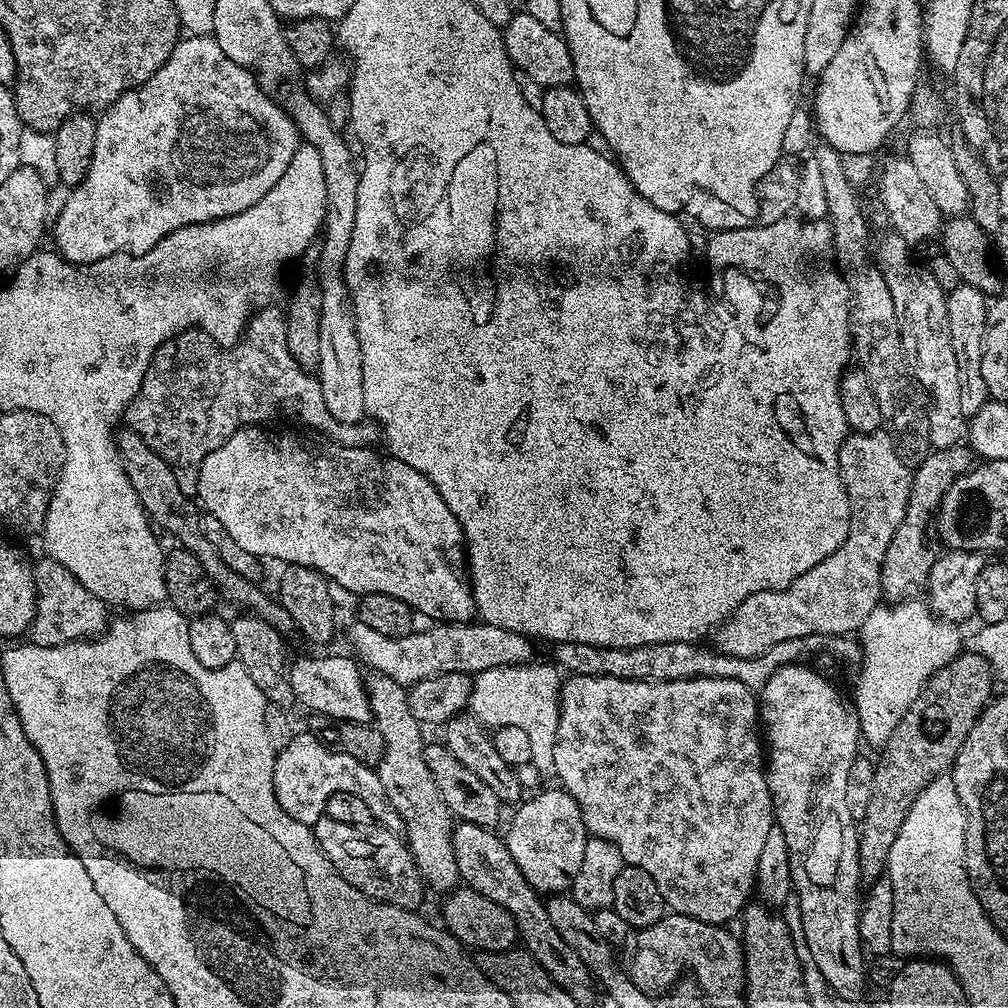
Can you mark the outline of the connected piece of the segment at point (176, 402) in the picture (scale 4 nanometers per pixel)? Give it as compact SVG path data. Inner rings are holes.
M276 306L253 311L251 320L244 326L240 341L230 348L220 347L207 334L194 327L158 346L154 358L150 358L150 366L146 366L138 394L134 394L128 404L126 424L128 420L127 427L148 441L150 447L157 449L164 461L172 465L178 478L178 490L195 497L198 474L202 470L202 462L206 462L206 454L218 450L218 446L222 446L222 442L226 442L226 438L230 438L238 429L268 422L264 420L270 419L275 412L281 412L286 419L297 420L308 428L317 428L320 431L317 433L337 444L345 444L348 448L372 448L382 440L379 424L339 424L334 414L326 410L319 379L304 372L302 366L294 362L294 354L290 354L290 348L286 346L284 313L279 307L276 309Z

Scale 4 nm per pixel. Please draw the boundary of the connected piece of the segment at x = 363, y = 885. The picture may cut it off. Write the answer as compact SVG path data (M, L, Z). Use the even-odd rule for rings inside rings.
M326 815L320 816L311 829L336 873L363 896L399 908L416 910L421 907L419 904L424 900L426 885L407 843L397 833L380 827L376 822L361 828L346 826L346 822L334 822L334 818Z

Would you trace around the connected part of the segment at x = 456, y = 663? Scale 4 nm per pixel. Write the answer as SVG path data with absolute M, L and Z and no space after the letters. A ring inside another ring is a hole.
M440 622L434 630L412 631L409 636L397 640L386 638L386 634L378 634L378 630L370 630L370 626L365 624L353 624L348 632L348 640L359 663L369 664L372 672L380 672L403 686L417 684L438 674L477 674L494 667L527 665L533 659L533 641L529 637L483 622Z

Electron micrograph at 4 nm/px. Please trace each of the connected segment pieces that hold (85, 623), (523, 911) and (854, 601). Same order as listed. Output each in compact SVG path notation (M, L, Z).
M41 558L35 561L35 580L36 580L36 613L33 616L30 627L31 643L38 646L58 646L59 644L68 644L72 640L83 640L88 637L95 638L107 629L110 623L109 609L96 596L90 594L90 590L86 590L86 586L82 586L82 582L78 582L78 578L74 578L74 574L70 574L70 570L66 570L66 566L62 566L62 562L54 562L47 558Z
M457 823L452 829L454 842L454 858L458 862L458 874L467 887L478 894L490 898L490 902L498 902L502 910L506 910L514 918L516 930L523 947L550 974L552 981L564 988L578 1002L584 1002L588 996L588 980L590 973L584 967L582 958L562 942L562 934L550 926L550 917L544 909L545 901L541 893L524 880L522 870L514 858L510 858L510 850L503 839L496 837L497 833L490 828L474 826L473 824Z
M884 430L852 432L844 437L838 450L838 462L850 502L850 530L846 542L842 542L842 546L830 554L830 558L806 570L806 574L781 592L750 594L750 598L746 598L738 610L716 625L714 647L717 652L734 658L754 658L770 650L770 646L778 646L778 642L790 642L803 636L848 636L860 629L868 615L881 603L880 563L886 558L886 546L890 546L890 538L894 538L894 530L898 530L898 522L902 522L902 514L906 514L910 498L913 469L904 465L903 458L896 453L896 447L897 441Z

